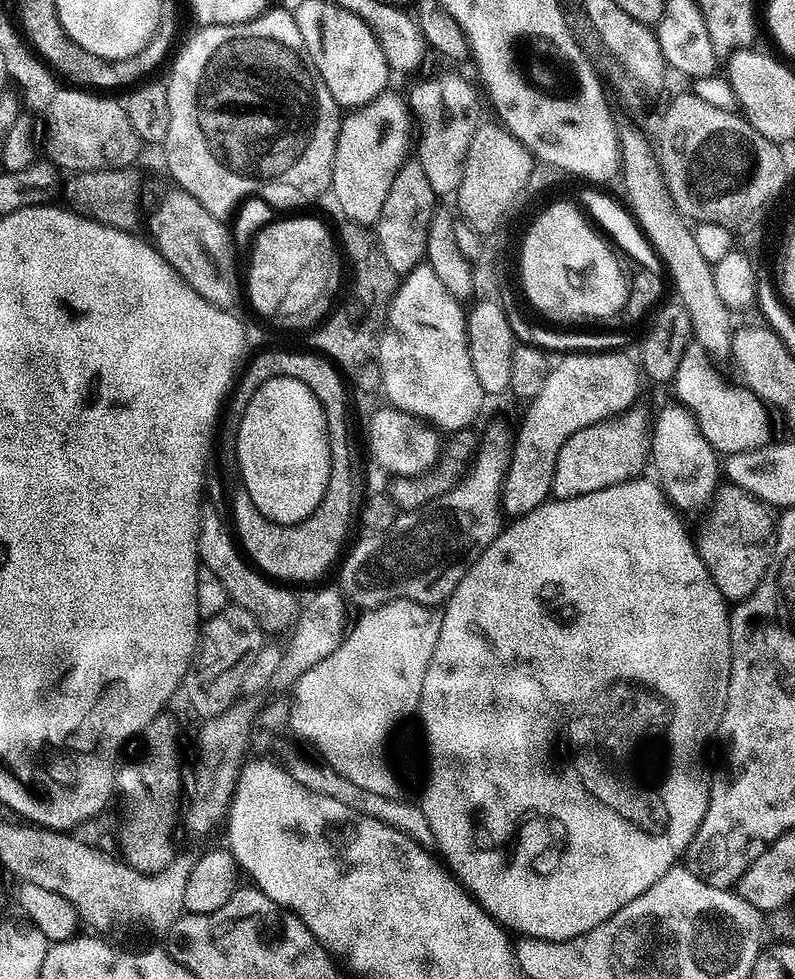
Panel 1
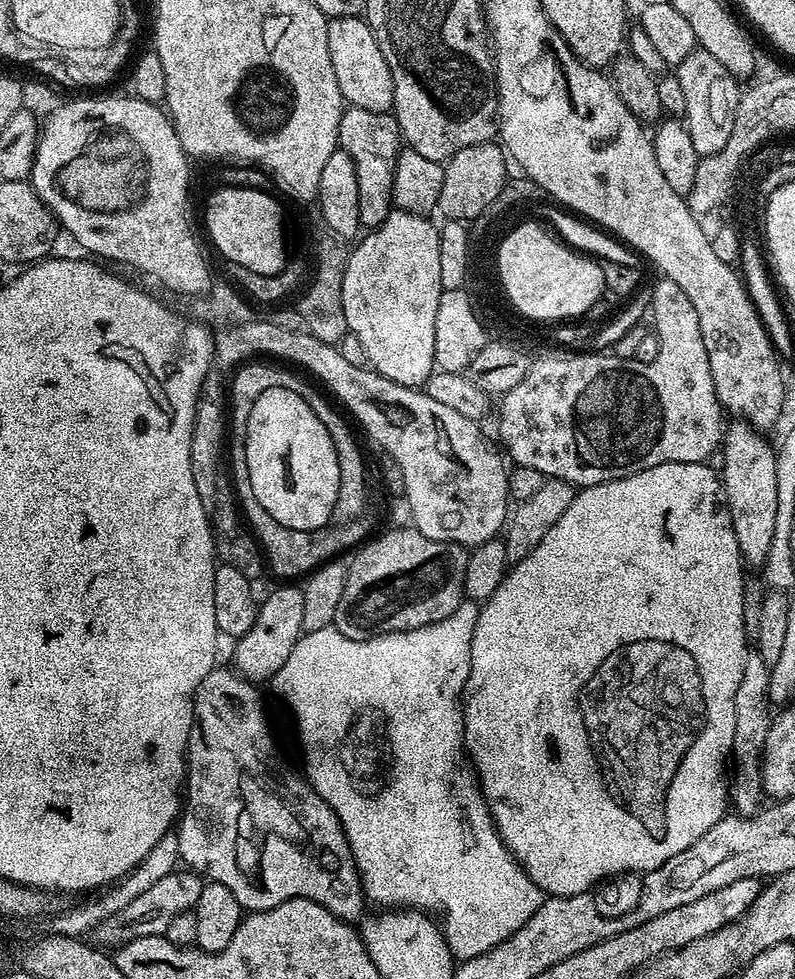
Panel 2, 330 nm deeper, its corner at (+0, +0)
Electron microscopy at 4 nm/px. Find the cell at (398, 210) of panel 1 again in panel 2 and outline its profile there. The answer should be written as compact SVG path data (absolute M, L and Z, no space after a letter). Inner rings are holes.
M345 107L340 125L339 147L350 154L354 170L358 174L358 218L365 229L371 230L386 222L394 210L392 187L396 159L402 150L400 127L395 115L361 108Z

